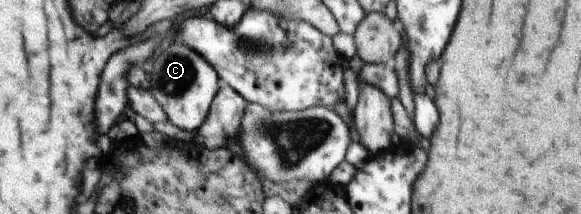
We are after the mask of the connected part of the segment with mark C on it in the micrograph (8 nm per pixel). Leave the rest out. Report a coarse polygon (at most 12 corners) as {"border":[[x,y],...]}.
{"border":[[170,44],[151,95],[183,131],[203,125],[222,84],[205,58]]}

